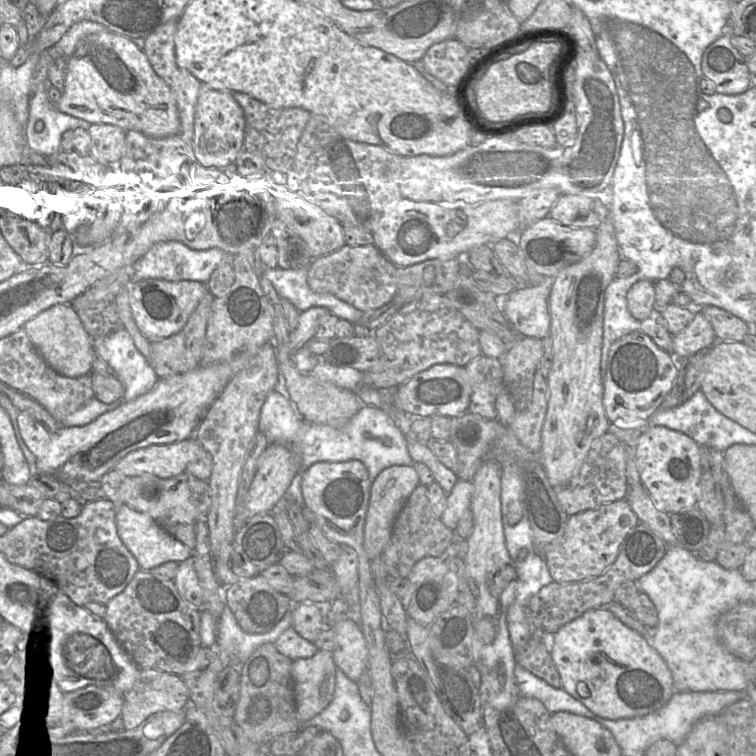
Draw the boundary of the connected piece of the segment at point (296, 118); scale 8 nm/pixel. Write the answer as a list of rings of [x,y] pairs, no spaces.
[[[240,92],[232,93],[232,96],[244,111],[246,120],[244,149],[251,154],[263,158],[267,166],[271,168],[274,173],[282,173],[286,177],[295,169],[298,143],[310,120],[311,113],[303,108],[272,108],[255,98]]]

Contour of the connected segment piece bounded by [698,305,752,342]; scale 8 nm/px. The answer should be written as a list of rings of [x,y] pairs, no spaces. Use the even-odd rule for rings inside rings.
[[[708,305],[698,309],[711,323],[719,341],[743,342],[744,337],[752,331],[751,325],[722,308]]]

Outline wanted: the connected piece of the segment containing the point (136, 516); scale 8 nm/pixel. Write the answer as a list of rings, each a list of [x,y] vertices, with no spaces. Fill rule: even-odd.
[[[118,505],[116,513],[118,535],[140,568],[149,571],[167,562],[181,563],[192,555],[191,549],[168,534],[154,519],[127,505]]]

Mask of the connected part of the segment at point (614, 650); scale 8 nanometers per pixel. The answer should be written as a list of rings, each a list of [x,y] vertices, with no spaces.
[[[608,608],[591,609],[578,618],[562,626],[557,632],[549,637],[549,652],[561,678],[562,689],[581,702],[595,715],[609,720],[643,717],[659,711],[670,700],[676,692],[673,685],[673,678],[670,669],[659,653],[650,646],[647,637],[642,636],[627,627]]]

